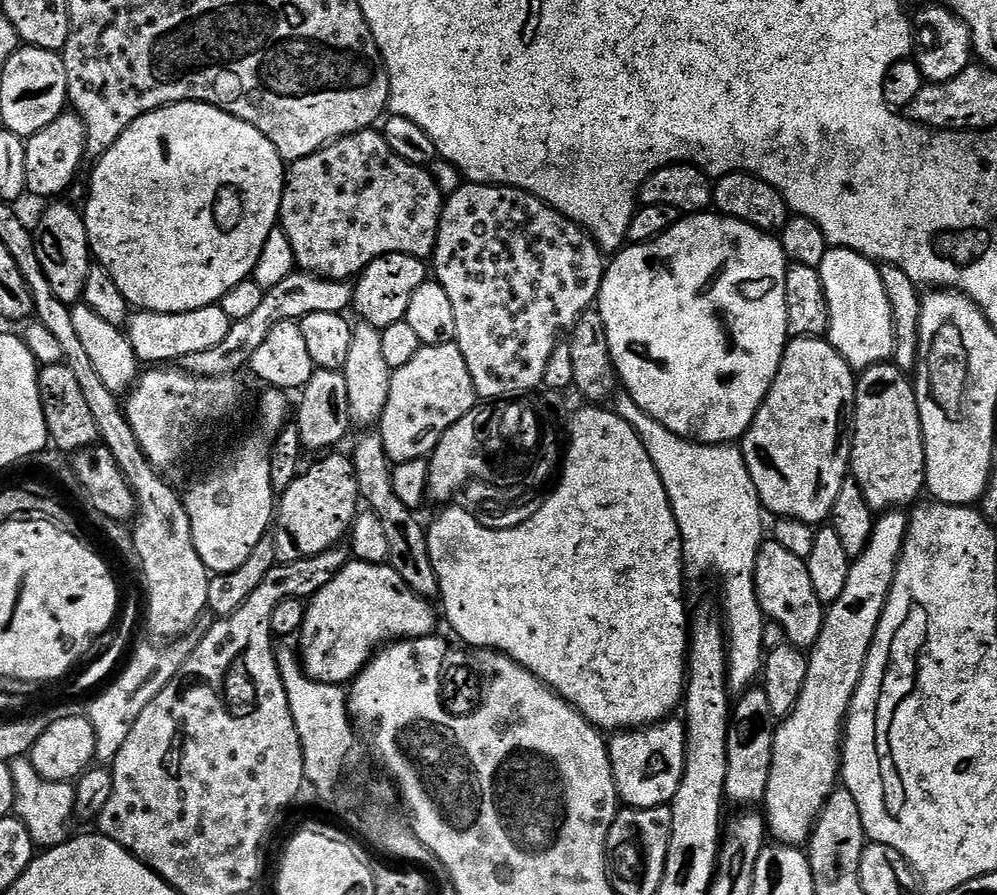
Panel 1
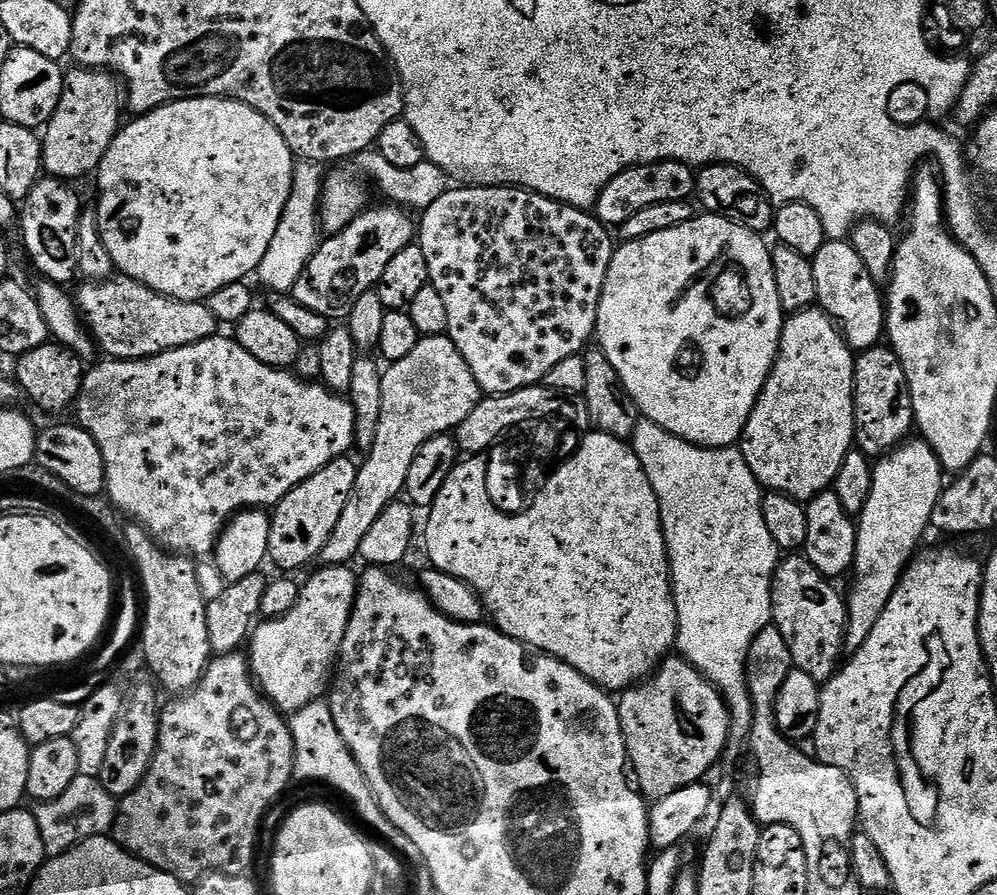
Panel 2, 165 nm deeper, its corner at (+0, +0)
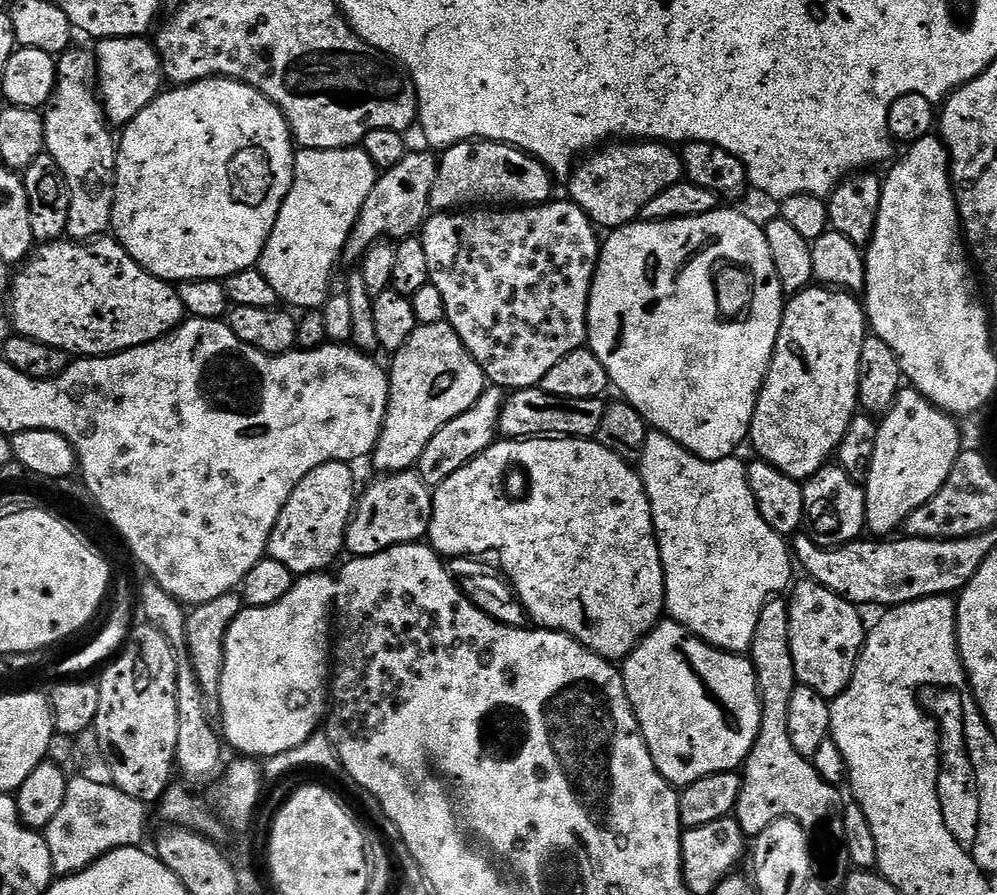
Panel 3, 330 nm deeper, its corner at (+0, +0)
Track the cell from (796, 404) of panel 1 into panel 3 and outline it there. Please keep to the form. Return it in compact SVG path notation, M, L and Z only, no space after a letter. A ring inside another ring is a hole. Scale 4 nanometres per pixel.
M809 286L803 292L795 293L785 303L782 322L778 330L778 342L774 346L772 361L768 367L768 373L764 379L764 385L760 388L760 397L754 410L752 419L752 431L750 433L750 445L756 451L755 455L759 459L770 462L782 474L801 482L808 480L818 470L822 470L825 464L829 463L836 455L836 447L842 442L846 430L850 426L853 416L857 415L858 405L860 403L860 359L862 358L862 342L866 335L866 309L859 299L851 292L843 290L833 290L828 286Z

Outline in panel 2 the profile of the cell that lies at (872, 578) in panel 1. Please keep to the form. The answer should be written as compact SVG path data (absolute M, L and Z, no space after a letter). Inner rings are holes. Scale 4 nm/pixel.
M923 438L915 439L901 443L883 458L877 459L872 469L870 494L866 498L866 506L860 511L856 520L856 553L852 558L850 569L852 589L849 590L848 594L846 592L848 610L846 632L849 637L863 638L870 634L874 622L882 614L886 602L890 602L894 590L904 575L905 568L913 559L914 553L912 551L919 546L924 531L929 531L932 523L932 511L938 502L942 489L945 487L946 476L934 454L934 450Z

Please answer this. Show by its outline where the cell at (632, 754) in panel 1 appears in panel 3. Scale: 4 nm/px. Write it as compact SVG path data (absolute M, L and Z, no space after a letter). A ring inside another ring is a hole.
M664 618L637 644L635 650L623 661L622 675L624 677L624 689L628 695L632 712L636 716L640 733L650 750L650 758L654 758L654 766L658 766L662 778L666 778L673 786L687 786L706 778L710 774L737 771L743 765L745 758L748 757L750 750L754 746L760 729L760 691L756 686L756 671L747 655L738 652L723 652L721 648L715 648L704 640L699 640L694 633L687 632L675 620Z

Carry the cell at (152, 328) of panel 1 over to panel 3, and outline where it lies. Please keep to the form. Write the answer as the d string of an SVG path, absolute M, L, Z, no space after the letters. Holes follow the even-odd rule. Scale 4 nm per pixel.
M61 238L41 243L31 257L15 269L6 312L12 315L11 331L15 335L61 348L80 358L113 356L115 352L152 344L173 332L186 319L179 291L169 281L159 280L138 266L115 238L97 238L88 243Z

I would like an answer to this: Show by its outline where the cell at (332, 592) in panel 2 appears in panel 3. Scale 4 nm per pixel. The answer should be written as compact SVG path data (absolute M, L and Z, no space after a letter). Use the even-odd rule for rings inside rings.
M304 574L293 583L290 594L286 594L286 598L261 608L245 607L238 614L238 618L234 618L234 622L226 634L226 658L222 666L222 686L220 687L220 699L218 701L222 736L231 751L233 748L236 754L244 758L267 758L278 754L286 754L286 750L294 750L294 746L302 746L302 742L306 742L312 736L317 735L319 728L316 727L319 724L321 727L326 716L326 709L330 704L330 653L334 648L334 640L330 635L330 621L334 616L335 603L336 582L331 575Z

